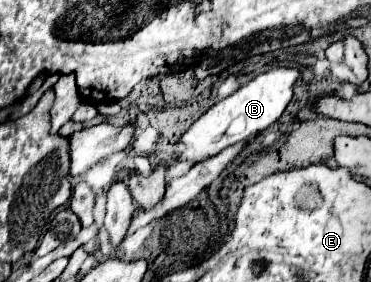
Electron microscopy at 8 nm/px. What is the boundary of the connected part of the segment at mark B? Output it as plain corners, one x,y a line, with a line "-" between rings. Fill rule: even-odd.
275,65
269,71
257,75
247,85
237,89
233,95
217,101
205,115
201,115
191,129
181,137
181,143
185,143
185,151
181,151
177,157
183,161
203,161
207,157
217,155
225,147
245,141
259,131
265,131
269,125
273,125
293,99
295,85
301,83
301,69
291,65

